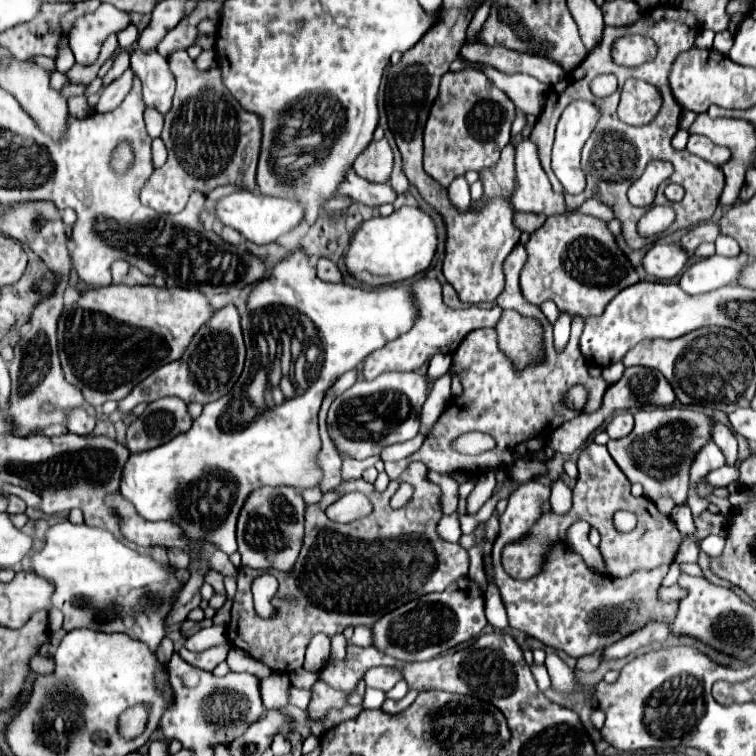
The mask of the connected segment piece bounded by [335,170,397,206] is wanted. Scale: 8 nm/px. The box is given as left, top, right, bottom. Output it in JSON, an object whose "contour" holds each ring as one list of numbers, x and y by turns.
{"contour":[[353,170,347,174,347,180,343,180,343,184,339,186,339,190,335,194,341,196,349,196,355,202,367,204,367,206,381,206,385,202,395,202,397,192,391,188,391,184,371,184,363,178,359,178]]}

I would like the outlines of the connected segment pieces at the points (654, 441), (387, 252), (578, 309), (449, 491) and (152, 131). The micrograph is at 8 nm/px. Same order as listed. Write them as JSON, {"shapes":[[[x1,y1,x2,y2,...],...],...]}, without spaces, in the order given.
{"shapes":[[[663,408,663,410,641,410,635,414,635,428,631,434,619,440,609,440,607,448,617,466,629,478,629,482,639,482,649,500,659,496,671,496,677,504,687,500,687,472,695,452,711,440,713,420,701,412]],[[403,206,387,218,377,216,365,220,355,230,349,242,349,250,345,254,345,268,355,280,367,286,403,282,429,268,435,256,435,248,437,248,437,234,433,220,421,208]],[[557,214,549,216,545,224,535,230,527,244,527,264,521,270,521,290,531,304,555,300,559,310,581,314,603,314,605,306,623,288,639,282,637,272,615,244,613,234,605,222,585,214]],[[429,472,429,478,441,488,441,510,443,516,449,516,457,510,457,482,449,474]],[[146,107,144,112,144,122,147,134,151,138,158,138,163,129,164,117,155,108]]]}

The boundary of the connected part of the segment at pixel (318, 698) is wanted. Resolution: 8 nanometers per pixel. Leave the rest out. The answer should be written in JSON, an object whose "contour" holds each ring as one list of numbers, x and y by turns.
{"contour":[[323,682,315,684,315,700,311,704,309,710,309,718,311,718,311,732,315,736,321,736,325,732,323,724,321,724,321,716,329,710,329,708,343,708,345,700,347,700,347,692,337,692,329,686,325,686]]}

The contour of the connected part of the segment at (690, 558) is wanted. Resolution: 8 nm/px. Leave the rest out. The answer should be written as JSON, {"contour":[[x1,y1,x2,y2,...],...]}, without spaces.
{"contour":[[691,540,681,542,675,562,697,562,697,558,699,558,699,546]]}

